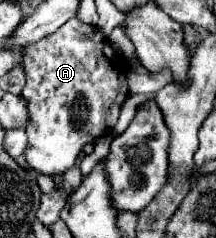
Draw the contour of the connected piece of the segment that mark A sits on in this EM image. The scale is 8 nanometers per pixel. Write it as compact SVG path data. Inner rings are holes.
M77 17L63 23L53 35L41 39L39 43L33 43L23 51L23 69L25 69L25 87L21 91L21 97L27 101L27 137L29 145L25 149L25 159L29 169L43 175L63 175L67 169L75 165L75 159L79 157L85 143L93 143L105 133L109 133L117 119L121 105L129 97L127 81L125 81L125 67L119 63L111 63L105 57L105 45L99 47L87 37L87 25L83 25Z

